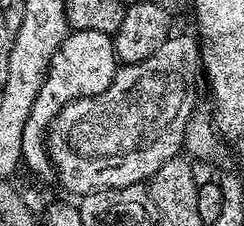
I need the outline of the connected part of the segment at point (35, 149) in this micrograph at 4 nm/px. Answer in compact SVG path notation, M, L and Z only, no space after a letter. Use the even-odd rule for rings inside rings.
M72 30L58 52L54 52L44 83L38 92L38 100L34 100L34 108L30 108L30 116L26 116L26 128L22 128L22 162L26 168L28 165L28 170L34 177L41 178L44 182L53 181L48 132L58 112L62 112L62 108L66 108L66 104L74 100L104 92L114 80L117 69L116 43L113 35L106 32Z

